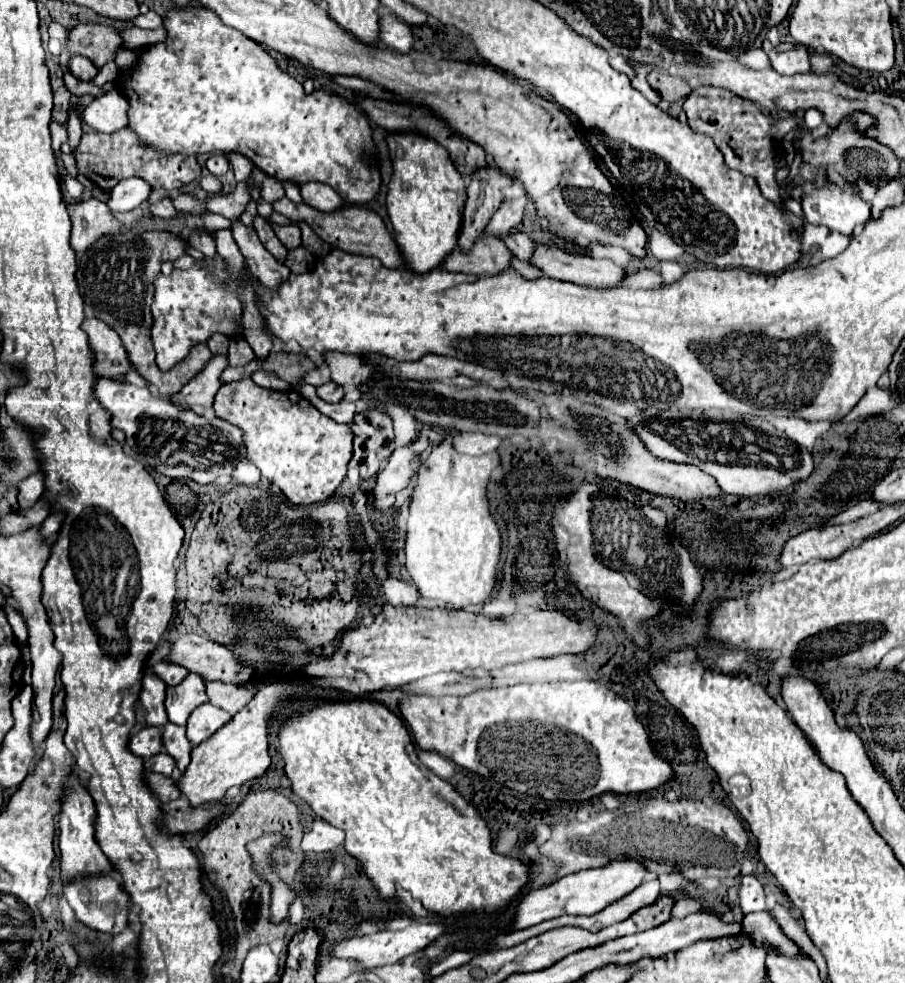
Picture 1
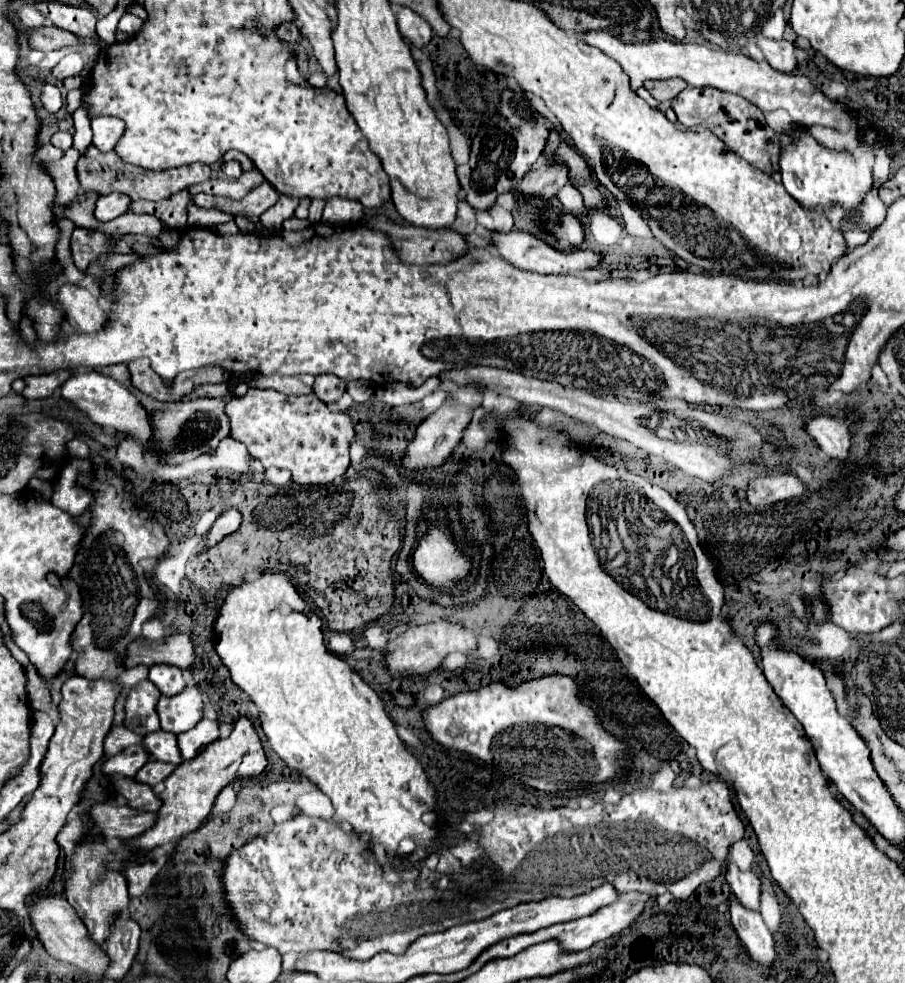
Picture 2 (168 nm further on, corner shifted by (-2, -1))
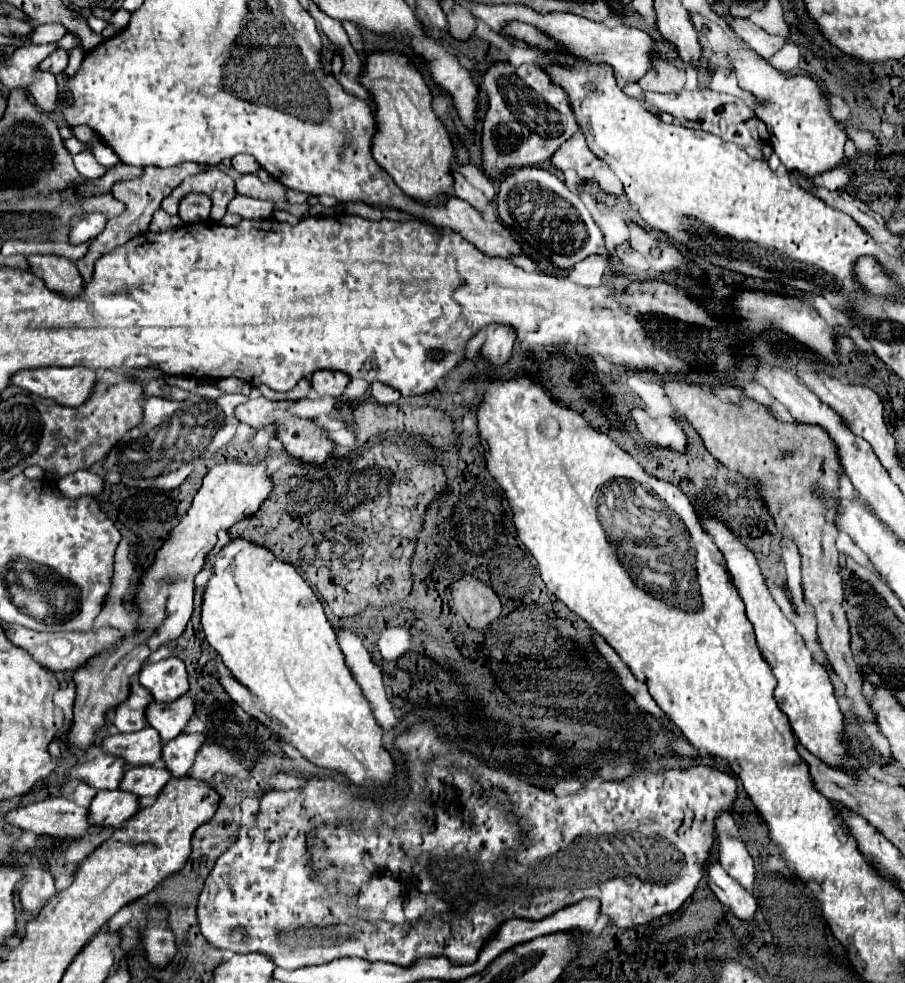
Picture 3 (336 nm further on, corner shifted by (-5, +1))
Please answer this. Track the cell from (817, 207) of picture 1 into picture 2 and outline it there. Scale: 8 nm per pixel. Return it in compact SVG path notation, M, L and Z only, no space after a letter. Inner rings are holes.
M806 130L796 132L790 146L782 146L780 174L786 192L804 208L834 208L840 206L848 214L854 214L862 204L866 192L872 188L872 164L874 150L880 146L876 134L868 132L864 142L854 152L836 152L820 146Z

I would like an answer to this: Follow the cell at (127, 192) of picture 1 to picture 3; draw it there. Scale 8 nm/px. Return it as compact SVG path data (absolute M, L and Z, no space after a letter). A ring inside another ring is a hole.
M85 216L69 232L69 244L83 244L93 240L105 228L107 216Z

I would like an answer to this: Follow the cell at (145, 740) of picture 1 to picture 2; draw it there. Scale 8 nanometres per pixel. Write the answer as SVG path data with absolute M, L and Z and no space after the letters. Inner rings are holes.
M136 744L136 746L128 746L126 750L118 752L116 756L110 756L102 770L104 774L122 774L122 776L134 776L146 762L150 760L150 754L146 752L146 748L142 744Z

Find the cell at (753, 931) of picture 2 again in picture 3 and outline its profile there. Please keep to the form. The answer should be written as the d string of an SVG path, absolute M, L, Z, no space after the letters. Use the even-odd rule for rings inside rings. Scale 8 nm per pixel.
M711 860L705 866L707 872L707 886L713 890L713 894L719 898L721 904L729 906L737 918L741 920L753 920L753 914L757 910L757 902L751 896L749 890L739 886L717 860Z

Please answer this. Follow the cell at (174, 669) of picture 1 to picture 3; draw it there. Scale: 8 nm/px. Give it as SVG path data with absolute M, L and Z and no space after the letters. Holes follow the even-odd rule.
M179 658L147 662L139 672L139 682L157 702L173 702L189 690L185 664Z

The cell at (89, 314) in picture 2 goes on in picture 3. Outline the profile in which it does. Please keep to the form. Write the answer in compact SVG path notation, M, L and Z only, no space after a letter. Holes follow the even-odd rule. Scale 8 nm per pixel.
M31 254L27 256L29 272L39 276L51 290L65 294L67 298L73 298L83 288L83 278L79 278L79 270L75 264L67 258L55 256L55 254Z

